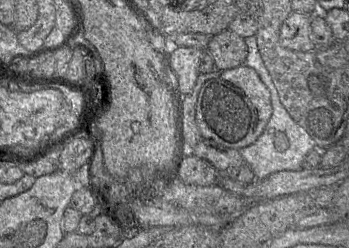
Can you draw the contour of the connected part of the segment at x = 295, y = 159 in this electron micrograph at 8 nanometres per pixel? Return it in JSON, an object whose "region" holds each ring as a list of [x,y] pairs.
{"region":[[[256,35],[244,38],[244,40],[248,49],[244,64],[258,73],[261,81],[269,89],[271,97],[272,115],[264,132],[254,144],[239,150],[244,161],[253,171],[256,180],[262,181],[275,172],[303,169],[304,158],[310,151],[317,148],[307,132],[291,118],[282,105],[277,89],[259,53]]]}

